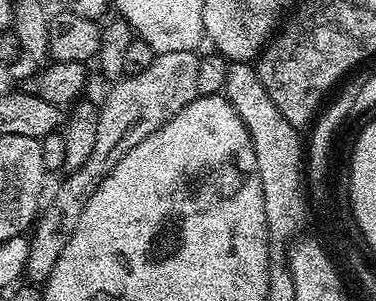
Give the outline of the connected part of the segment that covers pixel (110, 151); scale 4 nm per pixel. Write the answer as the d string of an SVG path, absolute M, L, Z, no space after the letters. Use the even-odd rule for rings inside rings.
M192 50L184 52L164 52L152 60L152 64L139 74L127 74L115 81L114 86L100 102L98 123L96 124L96 145L92 148L92 156L84 160L84 164L76 170L69 171L66 179L58 186L58 191L50 198L50 203L41 207L29 235L30 251L25 277L31 283L45 283L47 276L56 268L56 260L60 260L60 252L64 252L64 244L72 240L72 232L80 224L80 216L84 216L84 208L88 200L92 200L92 192L100 188L100 184L120 164L120 160L140 140L144 140L156 128L160 128L172 116L176 116L192 99L199 97L196 88L196 72L199 55Z

